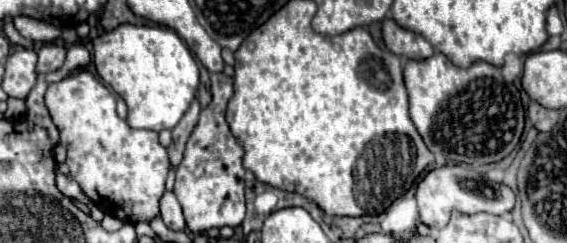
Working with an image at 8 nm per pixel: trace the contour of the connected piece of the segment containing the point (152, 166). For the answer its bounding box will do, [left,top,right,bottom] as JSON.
[46,69,170,223]

